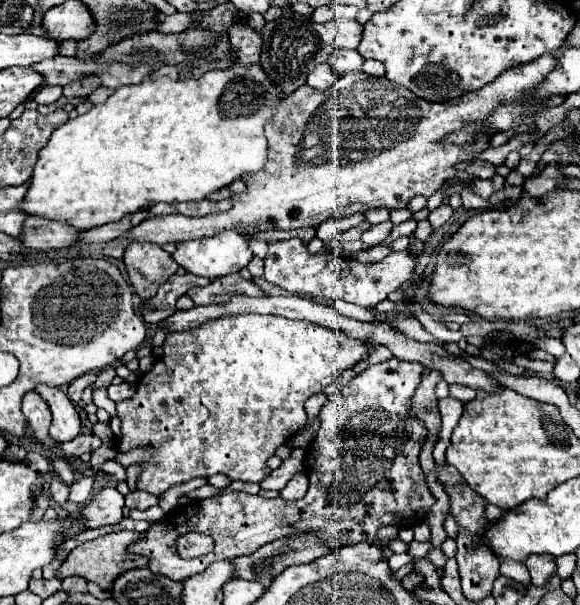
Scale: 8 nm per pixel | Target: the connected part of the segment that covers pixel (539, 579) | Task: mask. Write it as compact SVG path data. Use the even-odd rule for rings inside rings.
M537 554L535 562L525 562L531 574L531 584L537 588L543 588L555 574L557 574L557 564L555 558L549 554Z

